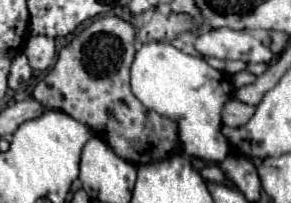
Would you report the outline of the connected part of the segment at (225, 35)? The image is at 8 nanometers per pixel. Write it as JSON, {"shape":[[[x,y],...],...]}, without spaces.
{"shape":[[[210,29],[196,37],[196,51],[218,59],[238,59],[244,63],[270,63],[274,53],[268,45],[244,31]]]}

